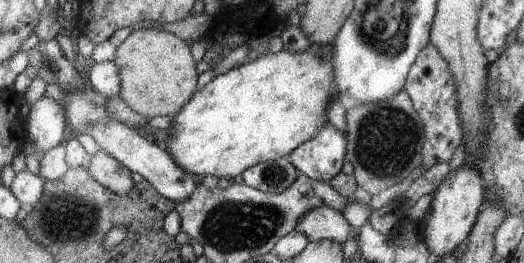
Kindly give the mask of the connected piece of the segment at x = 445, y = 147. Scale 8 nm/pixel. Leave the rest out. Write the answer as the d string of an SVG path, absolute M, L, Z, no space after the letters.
M428 43L415 57L407 75L407 83L403 85L403 90L409 95L412 107L423 125L424 143L421 147L420 166L427 170L435 163L448 162L462 141L458 91L456 91L454 75L447 69L447 63L432 44Z

